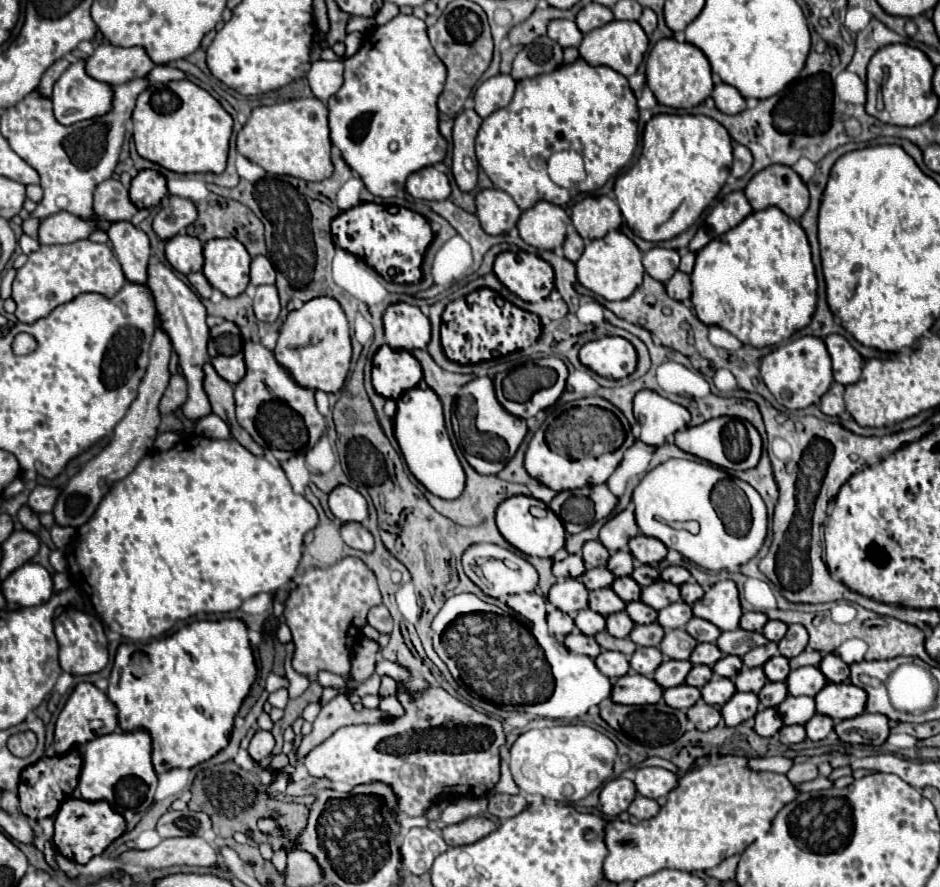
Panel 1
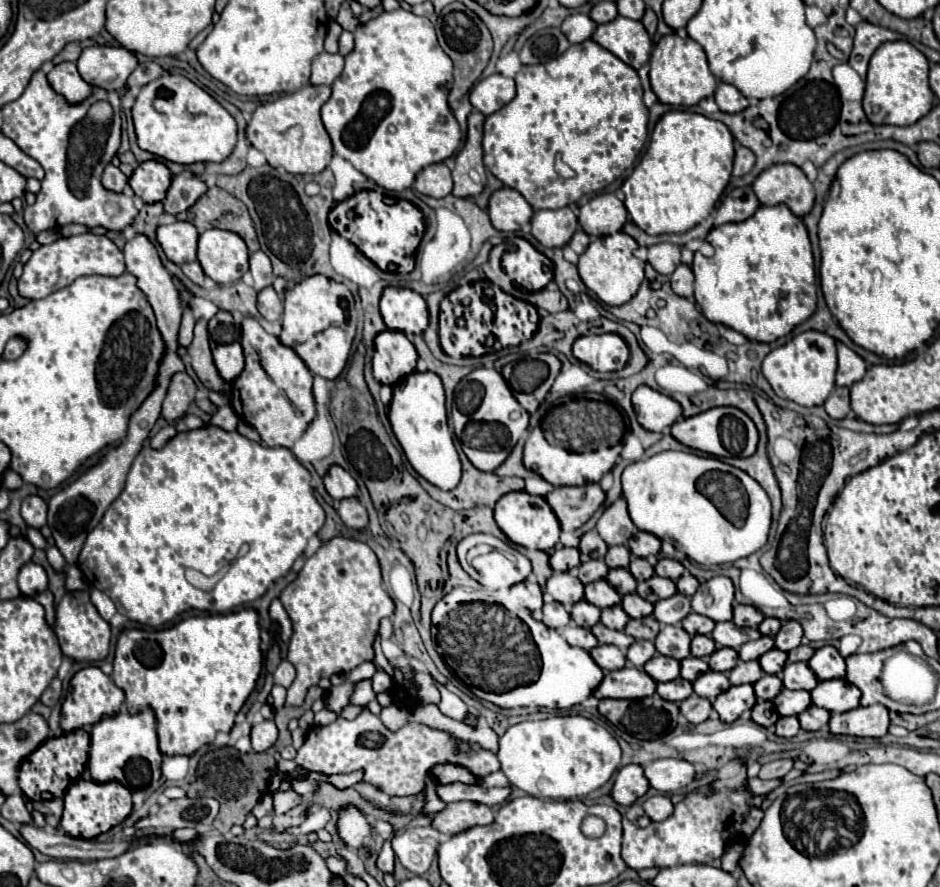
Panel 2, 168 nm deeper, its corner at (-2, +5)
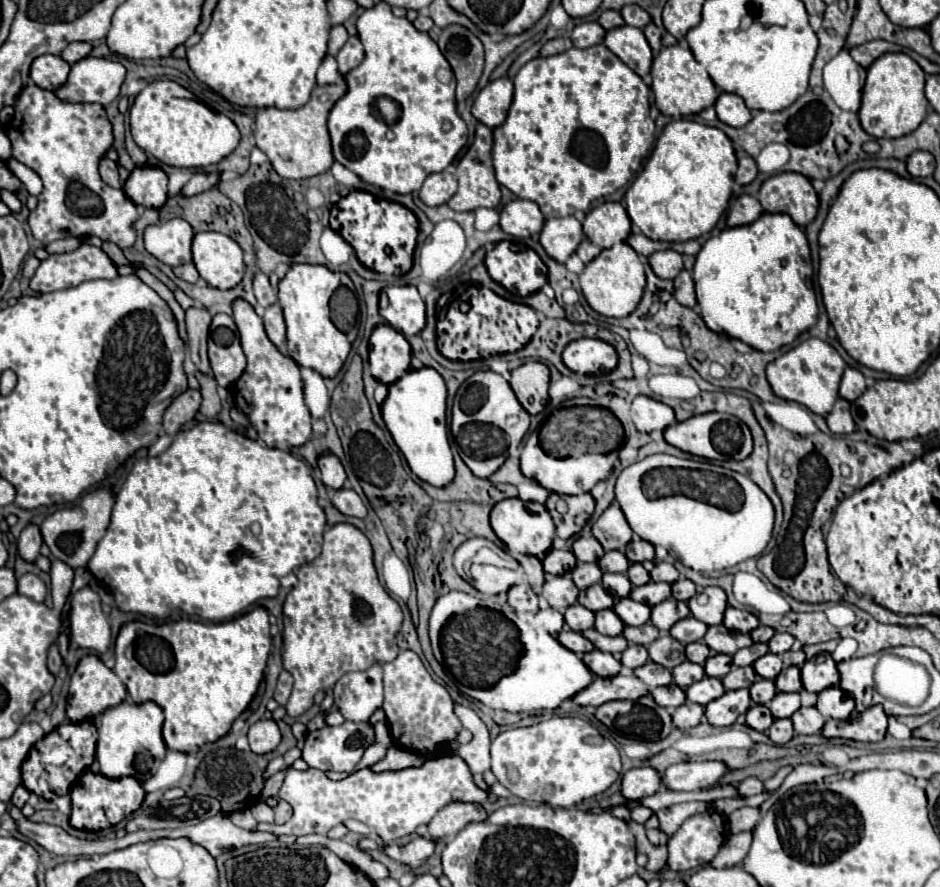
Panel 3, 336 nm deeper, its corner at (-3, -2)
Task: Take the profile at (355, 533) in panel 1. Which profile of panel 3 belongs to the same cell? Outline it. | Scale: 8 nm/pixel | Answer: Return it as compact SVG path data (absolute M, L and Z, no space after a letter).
M352 488L330 490L330 500L342 514L356 516L356 518L364 518L366 516L366 506L364 506L360 496Z

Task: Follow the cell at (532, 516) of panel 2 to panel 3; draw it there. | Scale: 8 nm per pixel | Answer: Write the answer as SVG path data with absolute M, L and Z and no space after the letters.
M506 498L498 502L492 512L490 512L490 526L496 532L496 536L506 544L508 550L520 552L520 554L530 554L536 558L544 558L546 552L552 546L554 540L554 522L546 510L546 506L538 502L524 502L520 498Z

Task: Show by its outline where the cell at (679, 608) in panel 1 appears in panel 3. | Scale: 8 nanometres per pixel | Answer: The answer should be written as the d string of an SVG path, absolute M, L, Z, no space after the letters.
M668 598L652 608L650 620L658 630L670 630L678 620L690 616L690 608L686 602L678 602L676 598Z

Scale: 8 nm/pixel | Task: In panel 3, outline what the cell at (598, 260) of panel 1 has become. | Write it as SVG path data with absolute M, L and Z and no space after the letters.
M614 244L608 250L602 250L598 258L594 258L590 264L586 264L584 272L580 274L580 286L586 302L602 316L606 318L624 318L636 310L636 306L642 300L642 292L646 286L644 266L638 258L638 254L626 244Z

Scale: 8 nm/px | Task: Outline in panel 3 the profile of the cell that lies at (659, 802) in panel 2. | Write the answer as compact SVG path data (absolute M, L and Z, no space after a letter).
M686 802L686 804L674 804L670 808L662 808L658 810L658 820L660 820L660 828L672 836L682 824L686 818L694 816L694 814L702 814L710 808L708 802Z

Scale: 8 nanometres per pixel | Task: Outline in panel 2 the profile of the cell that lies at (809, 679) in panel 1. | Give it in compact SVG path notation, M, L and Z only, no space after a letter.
M787 663L781 679L787 689L805 689L805 691L813 691L819 683L817 675L811 671L807 663Z

